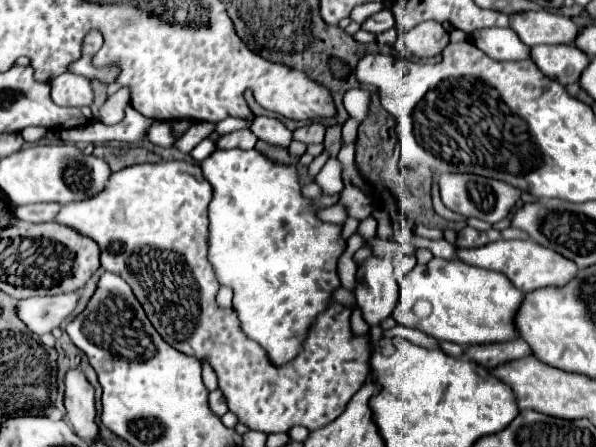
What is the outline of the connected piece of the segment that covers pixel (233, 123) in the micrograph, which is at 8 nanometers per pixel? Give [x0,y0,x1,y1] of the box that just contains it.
[216,118,250,134]

